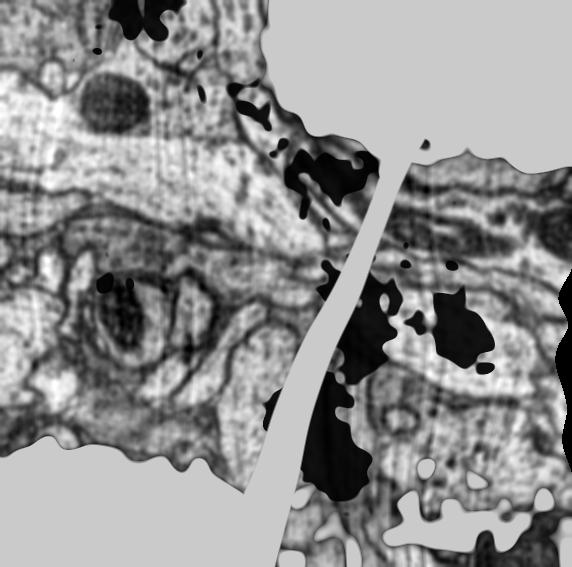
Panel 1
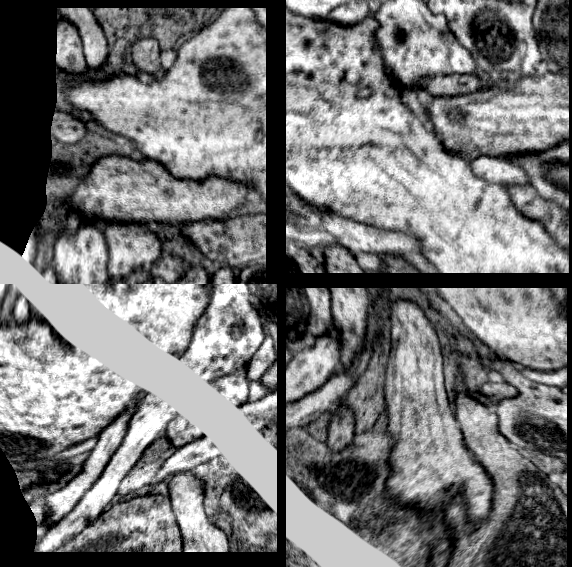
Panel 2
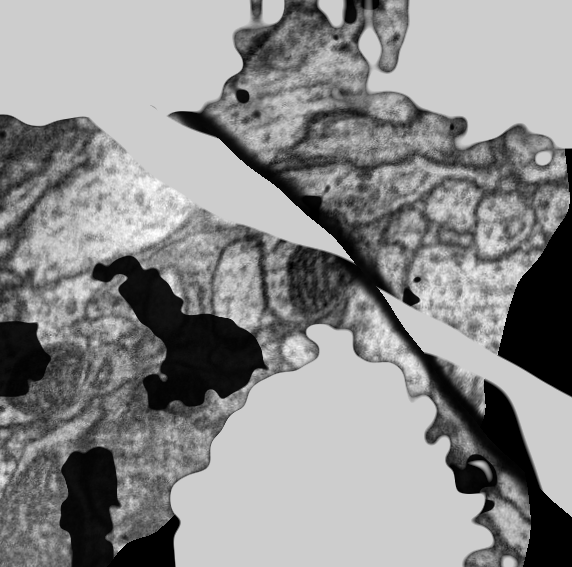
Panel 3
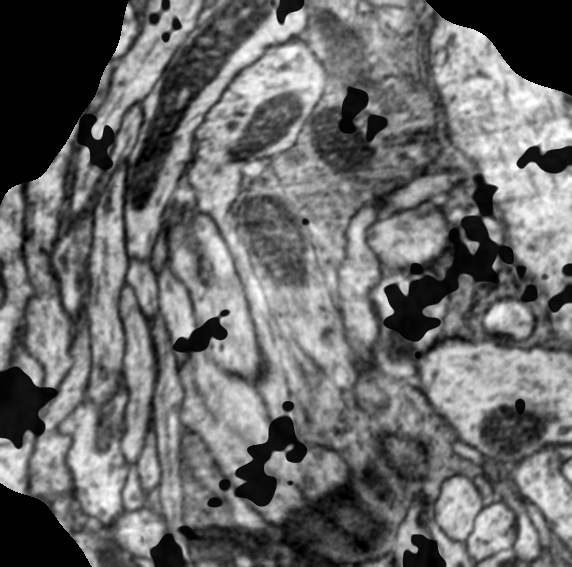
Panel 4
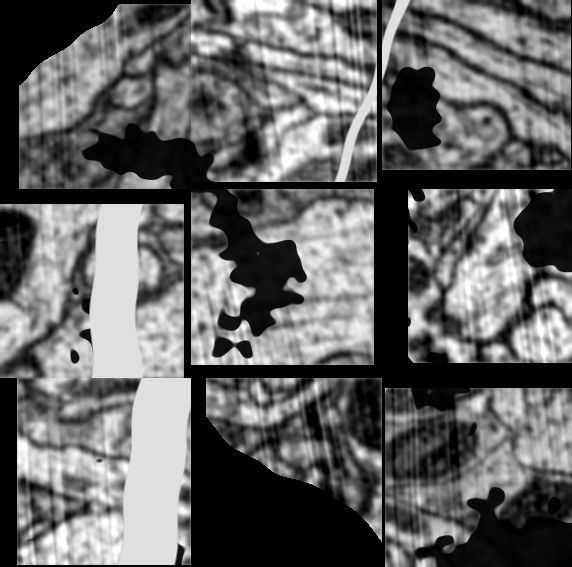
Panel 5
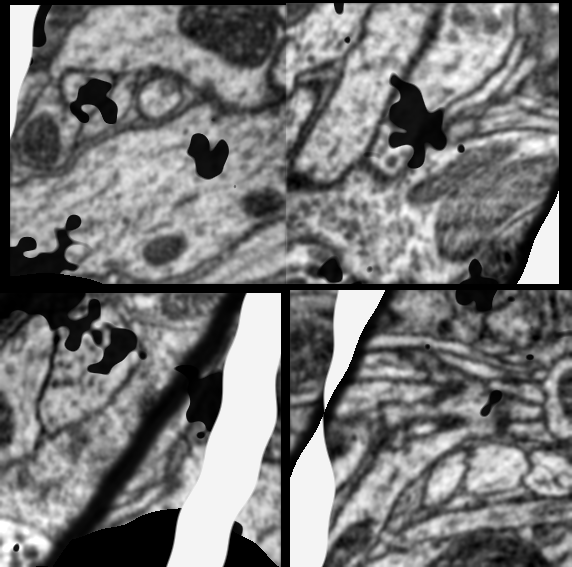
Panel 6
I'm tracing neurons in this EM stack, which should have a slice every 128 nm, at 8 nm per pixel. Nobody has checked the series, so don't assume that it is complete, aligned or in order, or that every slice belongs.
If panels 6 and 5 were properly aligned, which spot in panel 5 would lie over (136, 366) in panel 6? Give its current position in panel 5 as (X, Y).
(543, 464)

